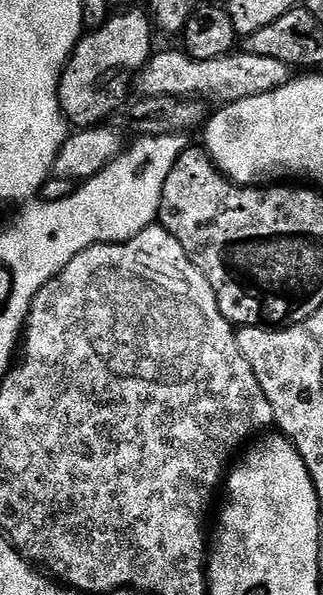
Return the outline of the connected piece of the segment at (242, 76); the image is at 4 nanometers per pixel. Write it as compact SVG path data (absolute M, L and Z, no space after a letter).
M168 49L165 53L153 52L152 58L147 61L138 74L138 89L145 97L199 97L211 99L216 103L241 101L250 99L254 95L266 95L278 87L282 87L293 76L293 66L279 62L278 59L269 59L264 55L254 55L243 51L233 51L218 59L202 59L195 61L189 53Z

